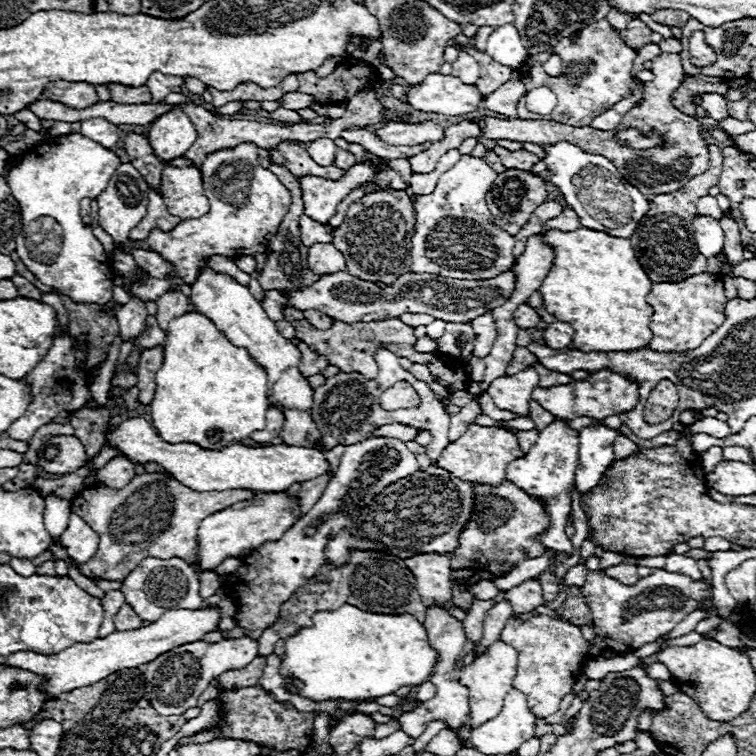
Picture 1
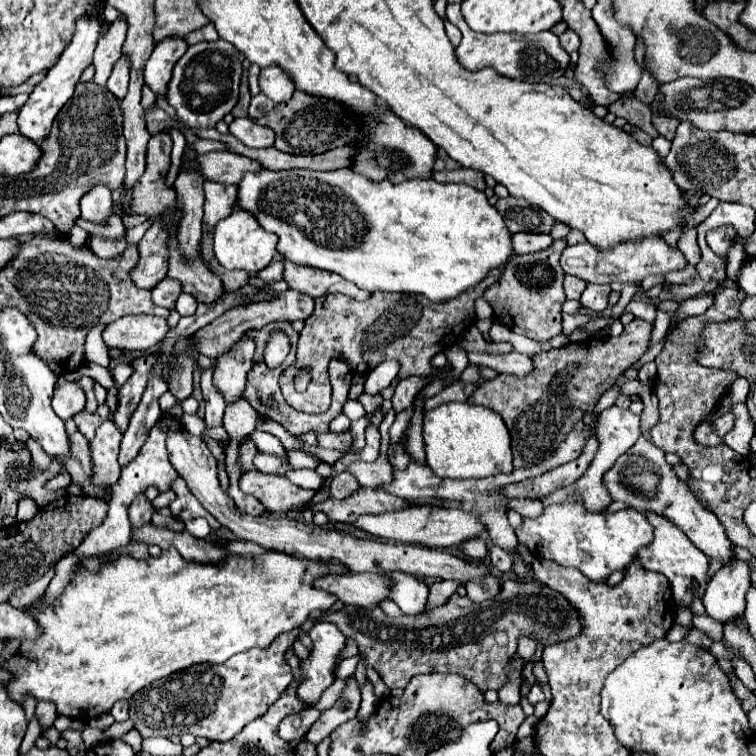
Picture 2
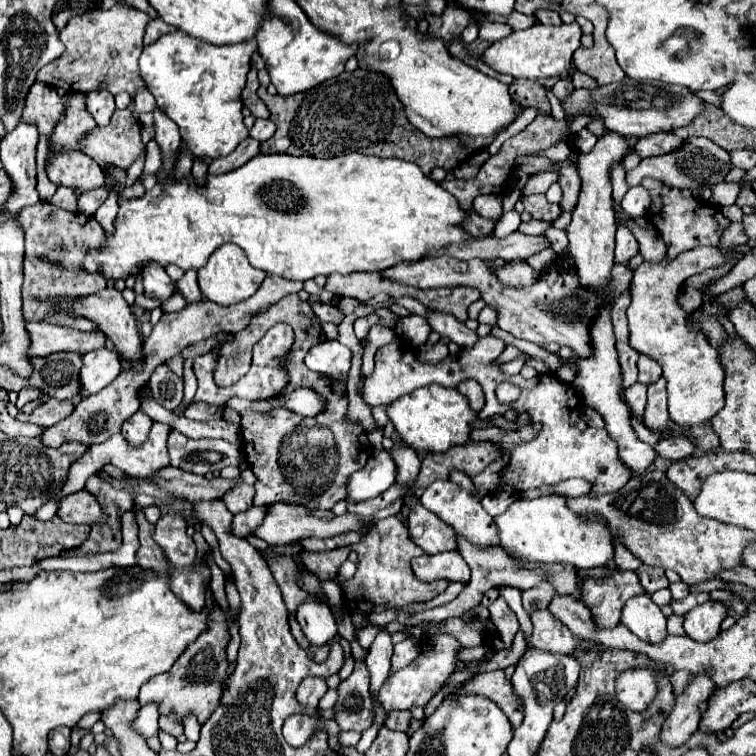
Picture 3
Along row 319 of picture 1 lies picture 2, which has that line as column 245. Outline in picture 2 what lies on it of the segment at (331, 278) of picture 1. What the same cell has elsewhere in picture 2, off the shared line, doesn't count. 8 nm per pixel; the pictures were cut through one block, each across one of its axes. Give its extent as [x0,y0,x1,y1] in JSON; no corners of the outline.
[214,336,256,474]

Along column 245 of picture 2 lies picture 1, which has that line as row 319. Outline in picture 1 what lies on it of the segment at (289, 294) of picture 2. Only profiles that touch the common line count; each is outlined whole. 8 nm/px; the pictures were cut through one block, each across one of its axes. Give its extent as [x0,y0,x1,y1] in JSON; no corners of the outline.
[304,310,334,330]

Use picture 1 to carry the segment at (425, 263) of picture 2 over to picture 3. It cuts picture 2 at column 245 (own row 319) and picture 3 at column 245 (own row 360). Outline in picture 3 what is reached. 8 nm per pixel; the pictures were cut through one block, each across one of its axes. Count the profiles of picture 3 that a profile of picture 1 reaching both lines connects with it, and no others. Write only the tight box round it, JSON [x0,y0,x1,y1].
[80,108,470,280]

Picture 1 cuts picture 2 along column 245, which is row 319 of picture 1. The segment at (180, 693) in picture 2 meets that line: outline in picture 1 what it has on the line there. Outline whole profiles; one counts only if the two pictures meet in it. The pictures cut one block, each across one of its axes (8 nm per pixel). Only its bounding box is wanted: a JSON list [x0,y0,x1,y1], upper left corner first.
[648,272,728,352]

